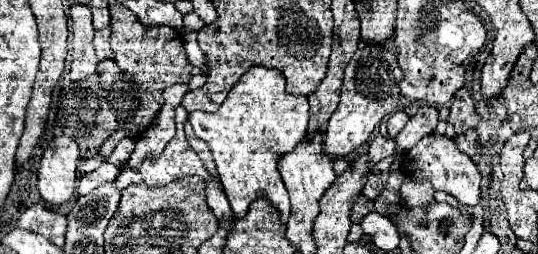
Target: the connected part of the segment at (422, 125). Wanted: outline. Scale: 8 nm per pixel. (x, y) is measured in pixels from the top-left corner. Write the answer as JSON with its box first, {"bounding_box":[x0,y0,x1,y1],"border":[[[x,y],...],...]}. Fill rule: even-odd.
{"bounding_box":[395,105,437,153],"border":[[[423,105],[411,119],[409,123],[401,129],[401,133],[395,137],[397,143],[397,153],[405,153],[411,147],[415,147],[425,135],[433,133],[437,127],[437,107]]]}

